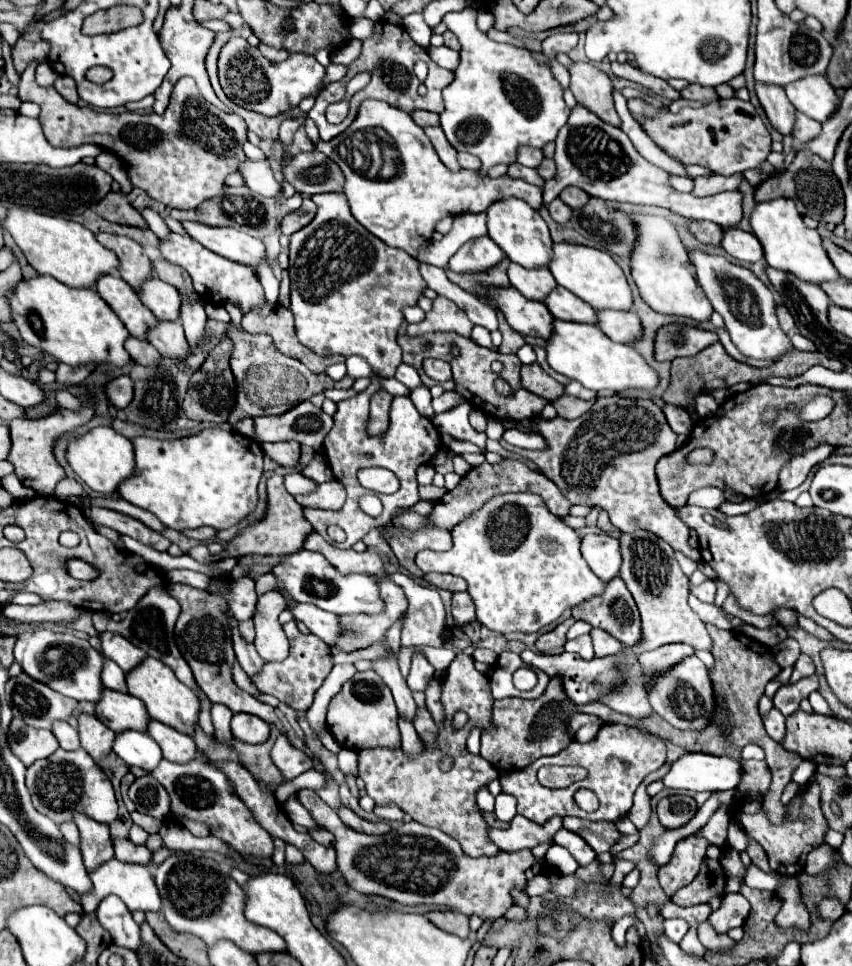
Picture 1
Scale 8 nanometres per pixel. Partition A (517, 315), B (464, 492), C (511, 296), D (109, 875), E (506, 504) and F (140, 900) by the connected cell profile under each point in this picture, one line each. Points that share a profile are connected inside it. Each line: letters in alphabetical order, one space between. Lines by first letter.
A C
B
D F
E

